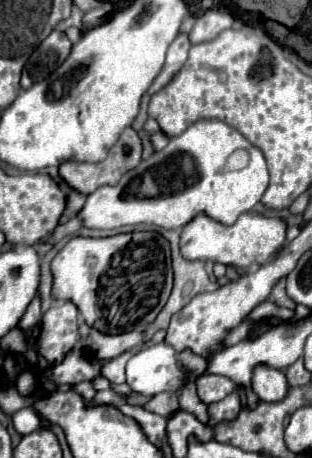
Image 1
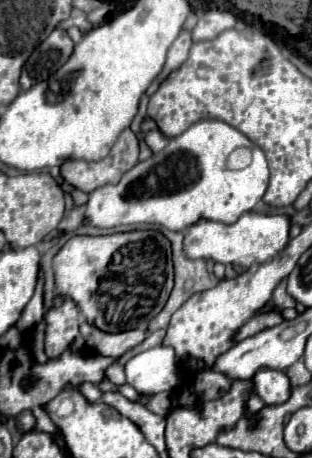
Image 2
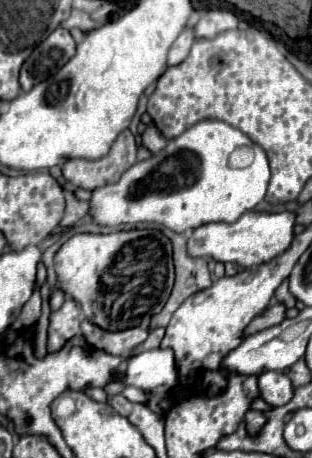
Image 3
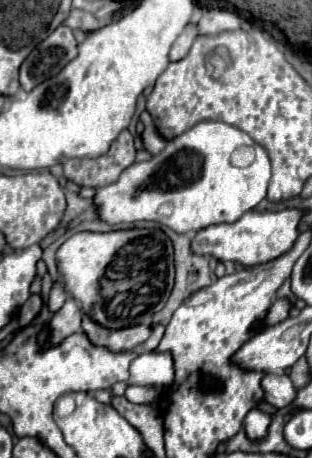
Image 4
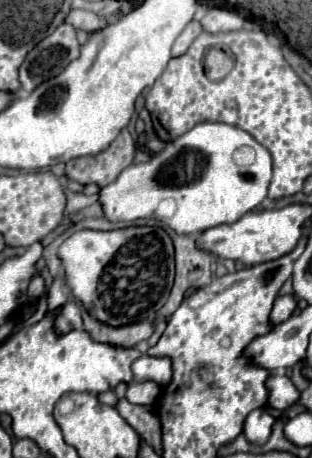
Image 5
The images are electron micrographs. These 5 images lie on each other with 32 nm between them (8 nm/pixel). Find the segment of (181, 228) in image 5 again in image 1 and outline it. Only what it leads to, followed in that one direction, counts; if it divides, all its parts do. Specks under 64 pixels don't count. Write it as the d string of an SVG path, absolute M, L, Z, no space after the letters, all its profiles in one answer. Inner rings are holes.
M198 120L184 134L170 138L168 146L154 152L148 160L142 160L138 168L128 170L116 186L102 186L86 198L86 204L78 212L82 226L86 228L118 228L126 224L154 224L162 228L182 228L198 212L222 222L234 224L240 214L248 212L254 204L260 202L264 190L268 188L268 170L262 152L252 146L238 130L230 128L220 120ZM234 150L246 150L250 160L248 166L236 172L226 172L226 160Z

